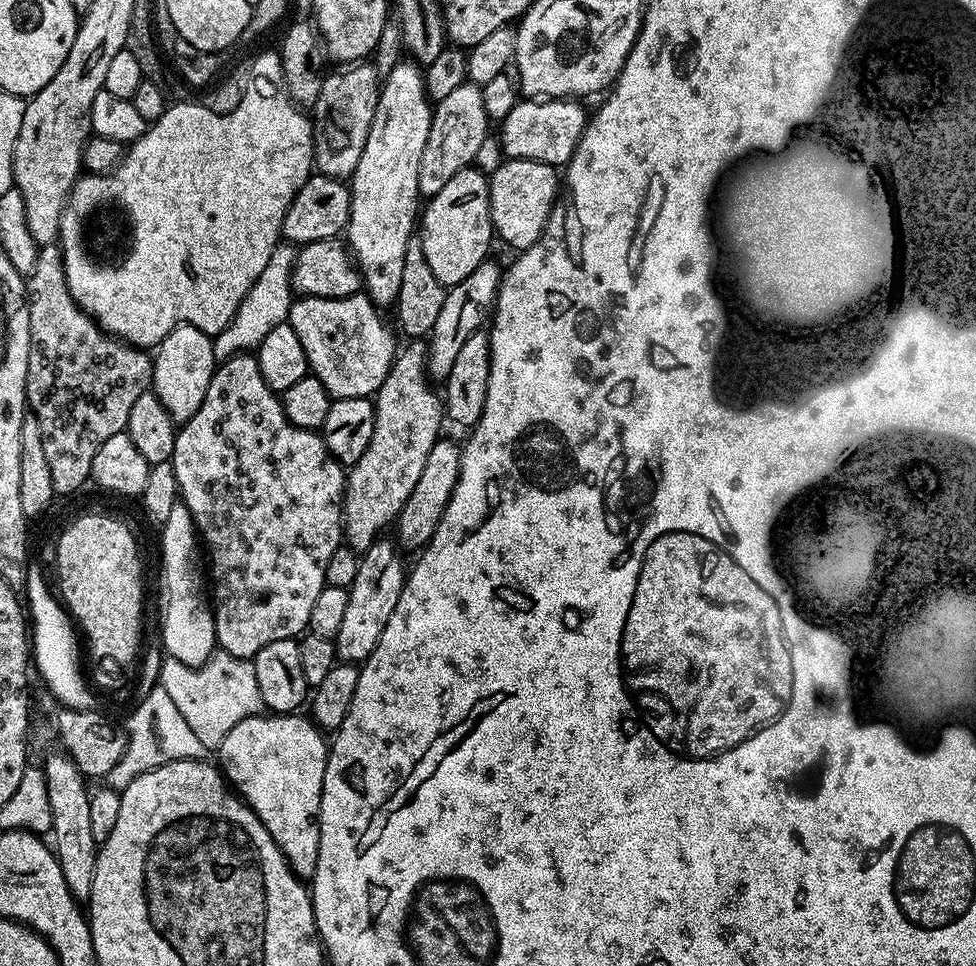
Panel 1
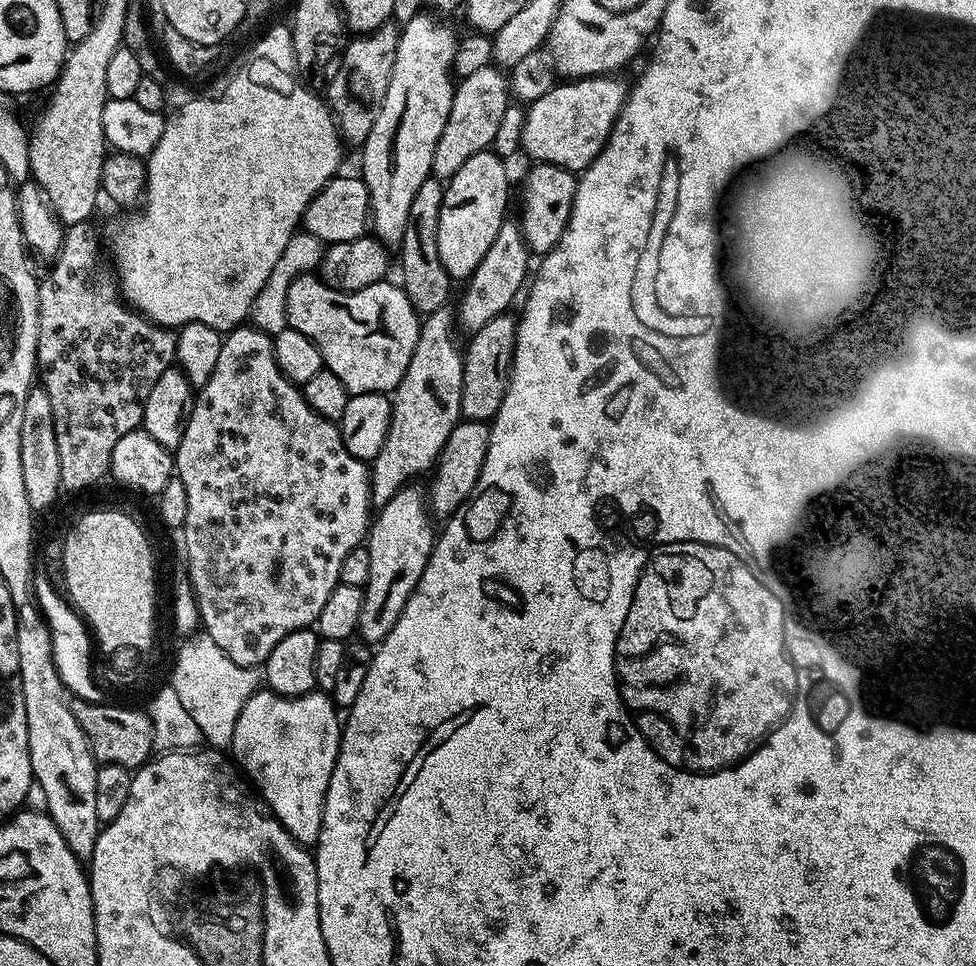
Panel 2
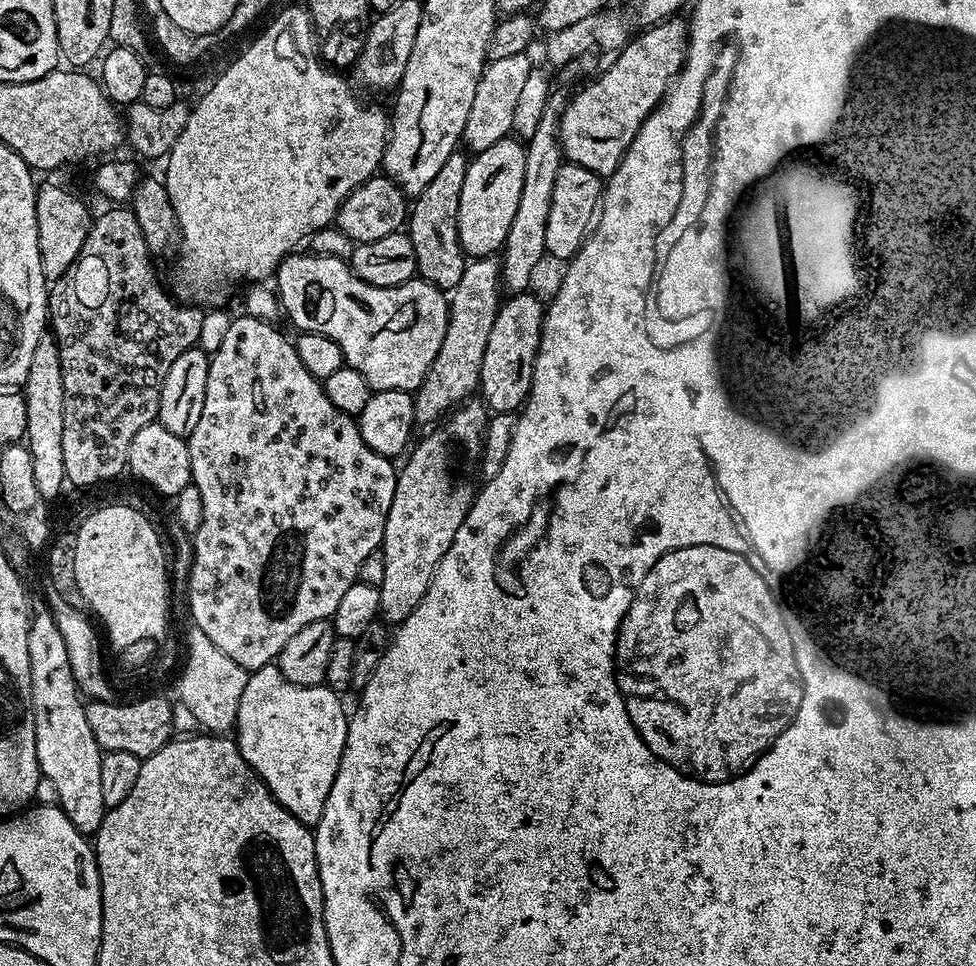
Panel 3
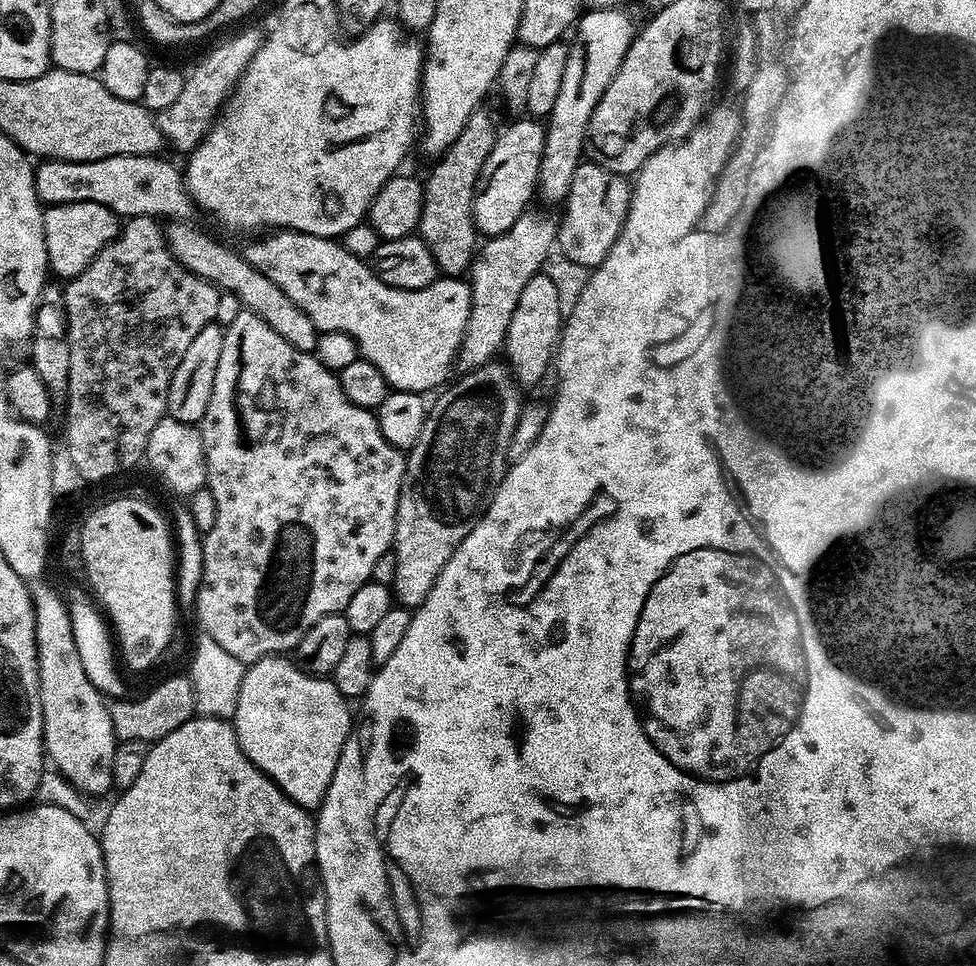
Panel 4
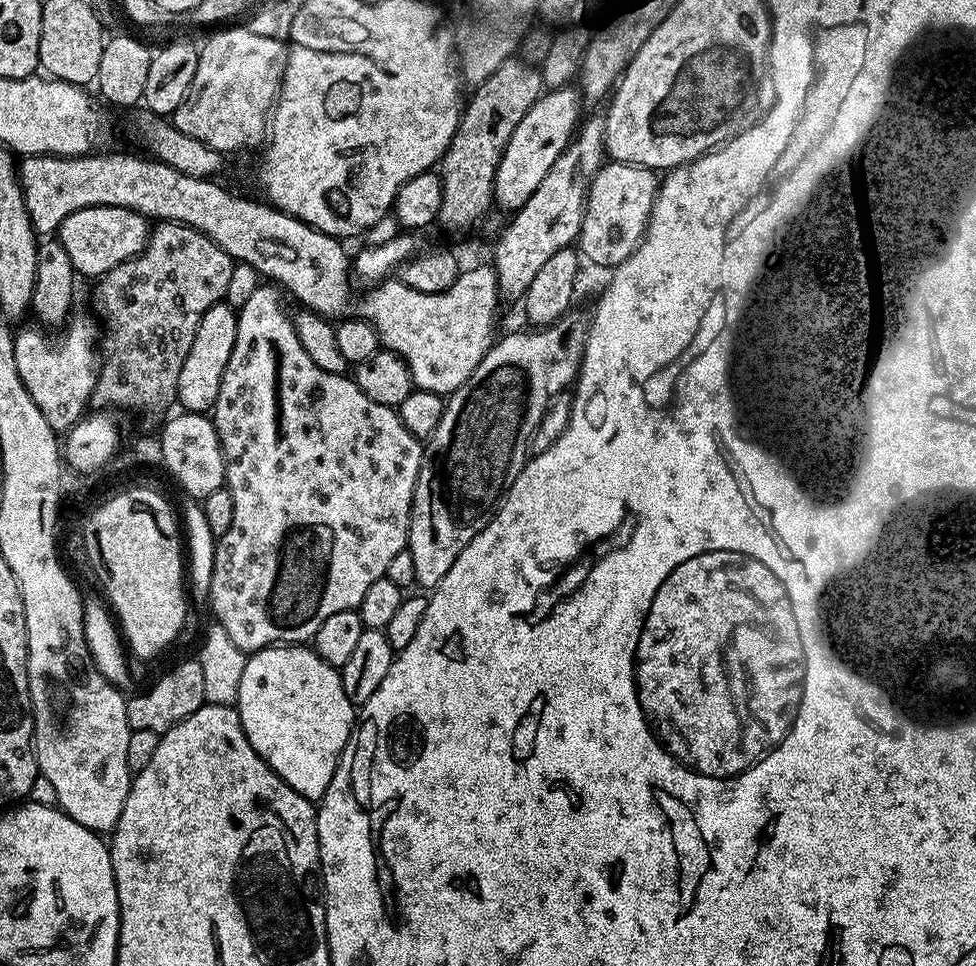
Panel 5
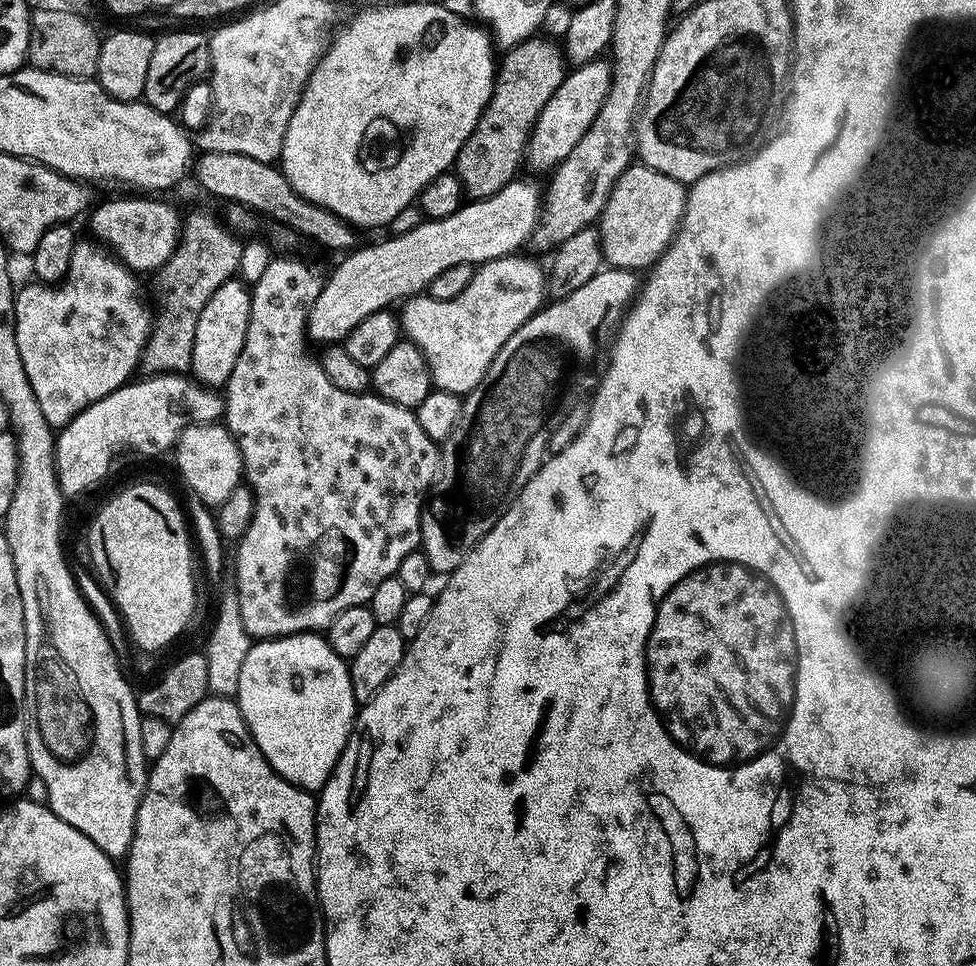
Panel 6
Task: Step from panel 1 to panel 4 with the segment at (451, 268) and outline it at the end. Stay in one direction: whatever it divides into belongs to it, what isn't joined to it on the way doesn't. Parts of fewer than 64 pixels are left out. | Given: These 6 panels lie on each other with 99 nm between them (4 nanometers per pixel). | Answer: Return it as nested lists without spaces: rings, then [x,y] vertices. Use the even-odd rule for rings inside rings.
[[[516,118],[513,124],[508,124],[499,129],[494,142],[494,150],[490,150],[490,158],[482,166],[480,176],[476,180],[475,195],[472,198],[472,220],[476,224],[477,233],[481,237],[491,238],[510,230],[514,222],[529,207],[528,204],[536,196],[536,178],[538,166],[542,162],[544,149],[544,124],[536,118]]]

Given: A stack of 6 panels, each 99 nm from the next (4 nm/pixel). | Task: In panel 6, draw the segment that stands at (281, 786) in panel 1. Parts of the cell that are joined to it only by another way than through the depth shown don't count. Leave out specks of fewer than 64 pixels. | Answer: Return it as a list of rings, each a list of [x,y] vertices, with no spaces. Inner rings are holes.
[[[299,632],[293,636],[278,636],[253,643],[246,654],[246,662],[242,662],[242,675],[238,677],[234,699],[240,705],[248,732],[258,750],[267,758],[268,765],[297,788],[323,788],[336,769],[338,758],[346,750],[346,742],[358,715],[348,665],[349,661],[334,654],[330,642],[320,632]]]

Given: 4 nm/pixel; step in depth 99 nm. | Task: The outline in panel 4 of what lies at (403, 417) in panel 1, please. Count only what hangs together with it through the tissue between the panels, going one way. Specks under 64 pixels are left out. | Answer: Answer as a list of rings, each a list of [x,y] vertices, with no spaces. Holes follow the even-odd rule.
[[[525,210],[518,218],[518,222],[514,222],[514,226],[510,226],[510,230],[506,230],[502,234],[485,239],[479,245],[478,251],[475,253],[470,271],[466,276],[466,283],[472,290],[472,305],[470,306],[470,314],[466,322],[466,330],[464,337],[460,343],[460,350],[456,353],[455,367],[461,373],[472,372],[476,368],[489,363],[493,359],[492,356],[501,351],[504,345],[505,332],[510,324],[510,317],[514,314],[514,306],[518,306],[518,297],[521,296],[522,290],[526,287],[526,282],[530,282],[530,278],[534,278],[541,271],[540,268],[544,264],[544,259],[551,252],[554,252],[556,244],[556,230],[558,220],[555,215],[551,216],[551,211],[540,210],[544,212],[532,212],[533,210]]]

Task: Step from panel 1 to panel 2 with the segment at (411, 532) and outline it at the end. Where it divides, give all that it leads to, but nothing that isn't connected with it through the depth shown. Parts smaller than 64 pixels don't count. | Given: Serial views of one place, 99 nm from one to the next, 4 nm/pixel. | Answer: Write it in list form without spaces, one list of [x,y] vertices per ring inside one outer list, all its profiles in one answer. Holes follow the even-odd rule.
[[[461,419],[454,426],[450,438],[446,438],[446,446],[441,450],[440,459],[431,473],[432,485],[426,488],[426,503],[437,521],[447,521],[472,495],[482,470],[482,462],[486,462],[490,432],[491,427],[483,420]]]

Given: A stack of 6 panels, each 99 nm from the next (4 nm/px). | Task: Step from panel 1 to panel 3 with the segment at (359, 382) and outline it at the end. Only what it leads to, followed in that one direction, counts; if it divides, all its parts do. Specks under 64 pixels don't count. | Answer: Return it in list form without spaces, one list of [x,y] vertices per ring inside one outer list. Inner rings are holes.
[[[300,254],[285,256],[274,273],[274,288],[283,315],[288,315],[301,333],[333,340],[338,350],[342,350],[345,365],[358,370],[358,374],[362,374],[362,378],[366,378],[375,391],[415,393],[438,356],[442,338],[446,336],[449,297],[430,282],[419,278],[408,280],[396,288],[370,286],[358,279],[339,256],[296,255]]]

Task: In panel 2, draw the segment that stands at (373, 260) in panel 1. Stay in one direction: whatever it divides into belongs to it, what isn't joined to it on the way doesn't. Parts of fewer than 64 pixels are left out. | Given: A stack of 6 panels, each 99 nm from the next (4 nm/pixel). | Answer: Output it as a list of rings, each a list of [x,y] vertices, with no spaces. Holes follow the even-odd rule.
[[[421,10],[414,18],[410,18],[410,22],[406,22],[400,28],[400,41],[398,42],[398,54],[394,58],[394,70],[390,74],[390,86],[386,90],[386,102],[382,102],[382,106],[378,110],[378,114],[374,118],[374,126],[370,130],[370,134],[366,138],[366,142],[362,145],[364,152],[364,172],[362,171],[362,179],[368,188],[368,193],[372,199],[372,214],[370,217],[370,228],[376,239],[381,240],[389,246],[398,246],[402,242],[404,232],[408,229],[408,219],[410,218],[410,206],[414,206],[414,194],[418,194],[418,189],[422,187],[422,182],[426,182],[432,176],[432,163],[434,162],[434,154],[438,142],[442,138],[442,134],[448,125],[448,119],[452,113],[452,101],[456,99],[456,90],[454,87],[454,73],[452,71],[452,63],[454,62],[454,54],[456,53],[456,44],[458,41],[458,33],[448,24],[443,24],[441,17],[436,14],[429,14],[427,11]]]

